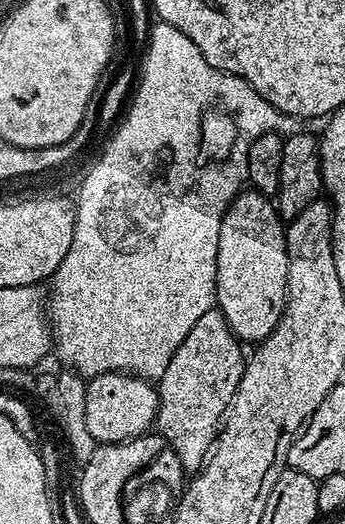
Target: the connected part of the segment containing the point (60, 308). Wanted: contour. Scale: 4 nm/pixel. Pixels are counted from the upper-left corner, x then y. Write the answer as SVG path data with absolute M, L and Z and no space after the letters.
M155 23L151 29L151 38L147 41L147 54L143 57L143 70L139 73L139 86L135 89L135 98L130 98L131 117L121 117L115 134L107 141L103 154L95 161L95 166L83 177L79 185L79 201L75 205L75 230L73 243L69 243L69 255L61 259L55 276L50 278L49 289L49 324L53 338L54 356L59 356L60 366L70 372L90 379L102 373L130 373L132 377L158 379L163 376L169 359L185 343L185 335L193 331L193 323L205 315L205 311L216 308L215 280L217 279L217 239L221 235L221 223L233 199L244 188L247 181L247 160L253 143L269 133L287 135L292 132L293 121L280 109L274 109L243 77L232 73L223 73L210 65L197 51L197 43L189 35L181 35L177 27Z

